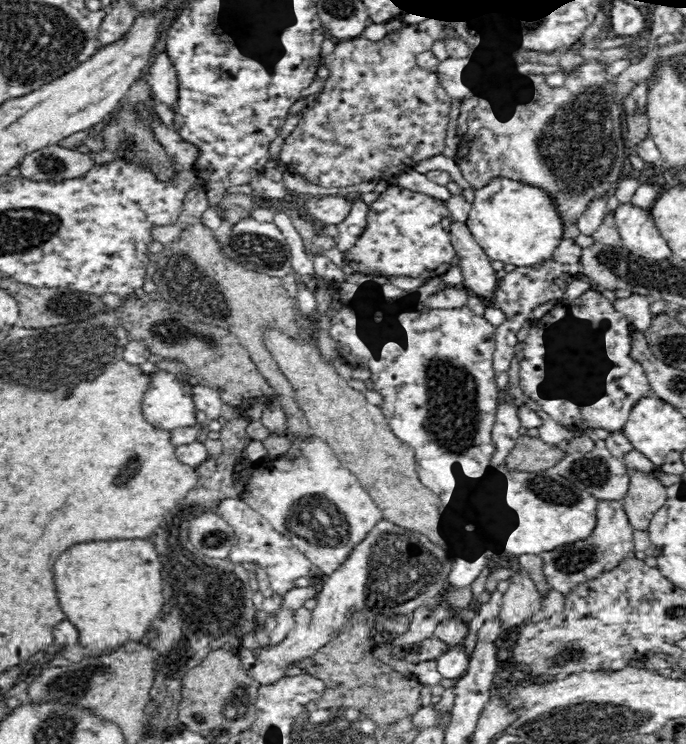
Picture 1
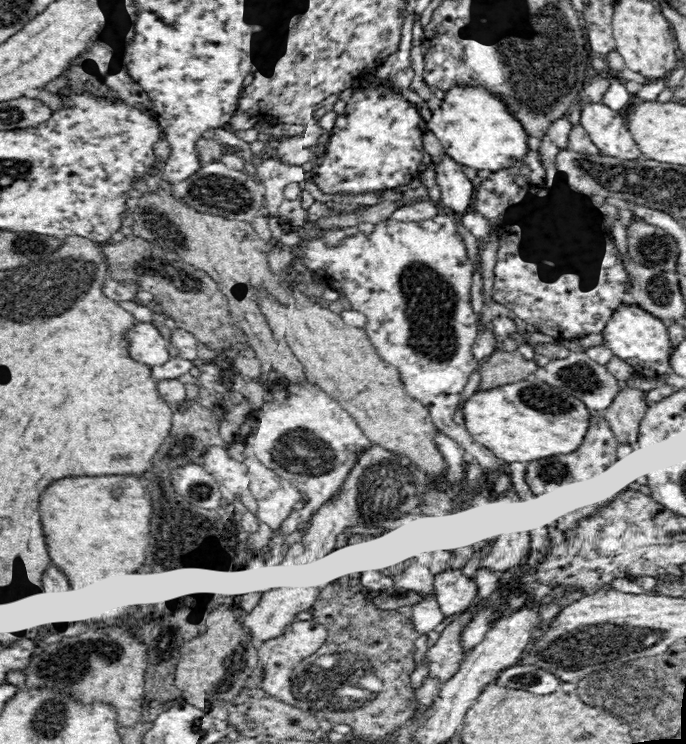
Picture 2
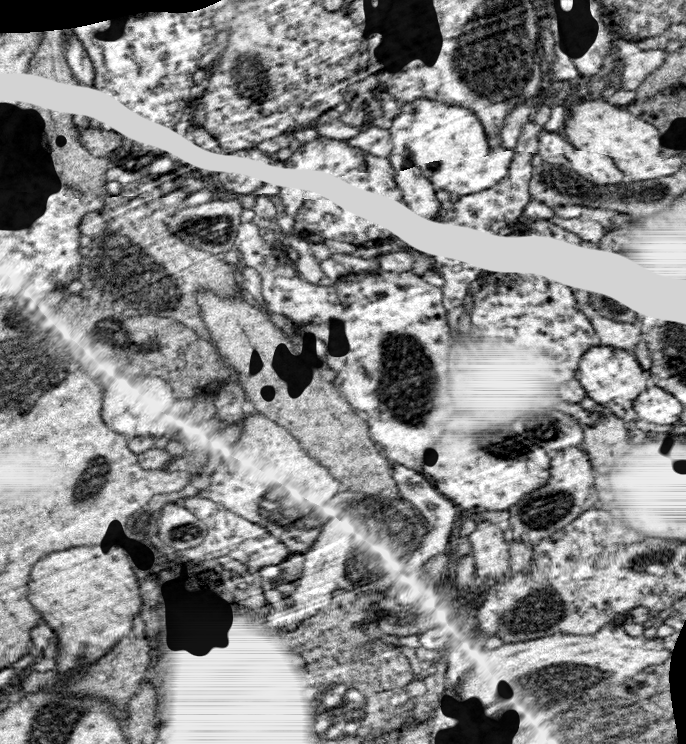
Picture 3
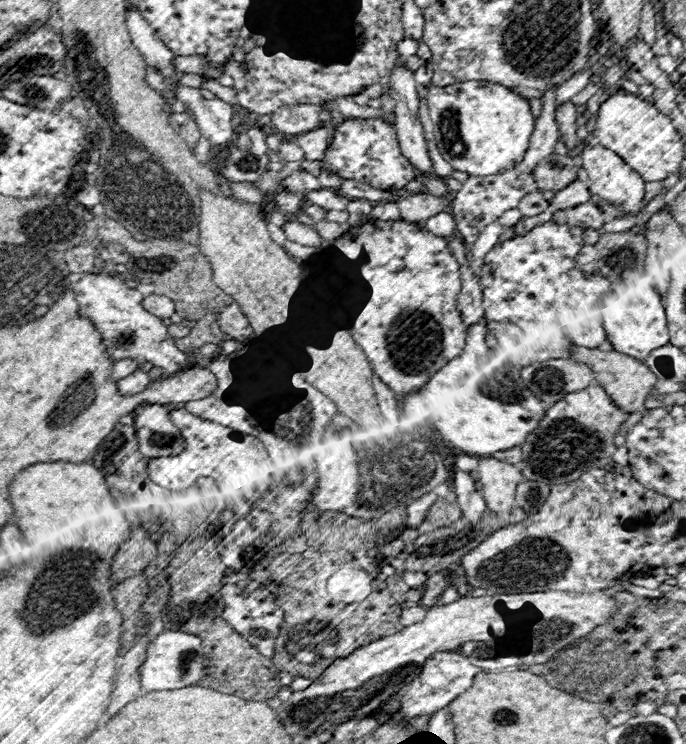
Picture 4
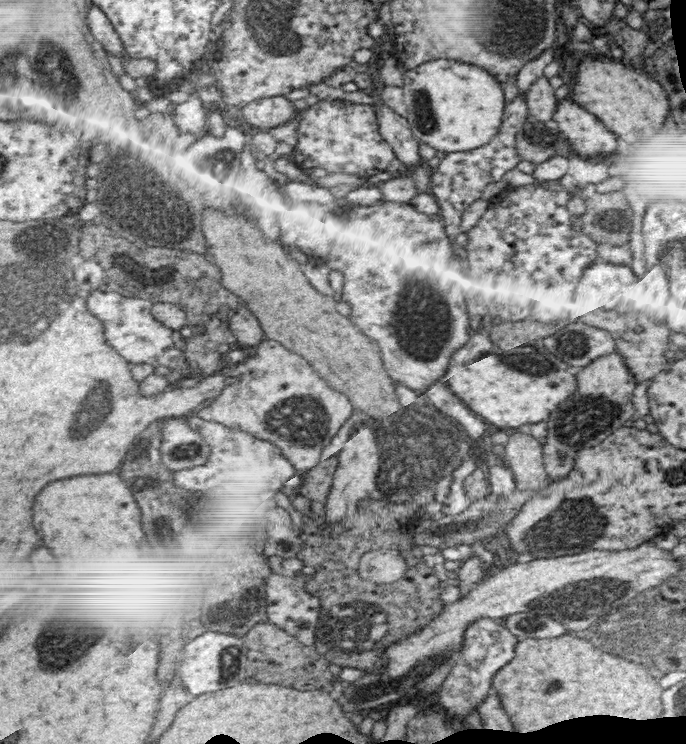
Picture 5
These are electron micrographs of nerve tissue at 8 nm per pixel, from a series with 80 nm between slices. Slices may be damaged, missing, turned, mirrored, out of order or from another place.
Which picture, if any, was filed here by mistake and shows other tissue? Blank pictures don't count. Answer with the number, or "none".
none

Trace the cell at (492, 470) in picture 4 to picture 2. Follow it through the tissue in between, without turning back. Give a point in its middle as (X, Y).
(512, 550)

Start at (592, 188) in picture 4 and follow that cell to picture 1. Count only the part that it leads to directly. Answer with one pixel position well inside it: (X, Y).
(639, 235)

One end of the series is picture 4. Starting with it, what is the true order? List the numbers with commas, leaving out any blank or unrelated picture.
4, 5, 3, 1, 2

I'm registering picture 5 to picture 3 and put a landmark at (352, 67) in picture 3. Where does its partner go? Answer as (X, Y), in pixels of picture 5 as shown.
(367, 25)

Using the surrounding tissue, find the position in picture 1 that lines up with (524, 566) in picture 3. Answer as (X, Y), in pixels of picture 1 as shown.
(554, 609)

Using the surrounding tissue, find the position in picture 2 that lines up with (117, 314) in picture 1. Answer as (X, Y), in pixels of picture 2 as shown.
(86, 254)

